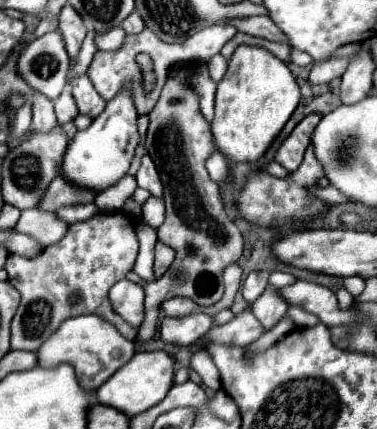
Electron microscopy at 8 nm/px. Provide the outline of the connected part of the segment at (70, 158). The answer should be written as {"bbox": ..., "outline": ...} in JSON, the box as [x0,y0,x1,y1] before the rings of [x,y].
{"bbox":[62,84,138,192],"outline":[[[126,84],[124,90],[106,104],[106,110],[96,120],[92,120],[90,128],[76,132],[76,136],[70,140],[70,146],[64,154],[62,176],[66,176],[70,182],[78,186],[102,192],[108,186],[116,184],[116,180],[120,180],[128,172],[136,146],[138,146],[138,110],[134,106],[132,86]]]}

